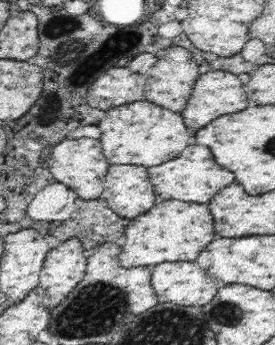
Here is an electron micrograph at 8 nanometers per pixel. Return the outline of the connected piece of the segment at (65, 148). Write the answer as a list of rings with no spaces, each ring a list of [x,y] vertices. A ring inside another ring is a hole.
[[[81,138],[61,141],[53,151],[49,159],[49,171],[55,177],[55,181],[67,185],[82,200],[99,200],[106,188],[104,177],[107,175],[110,164],[102,152],[100,139]]]

